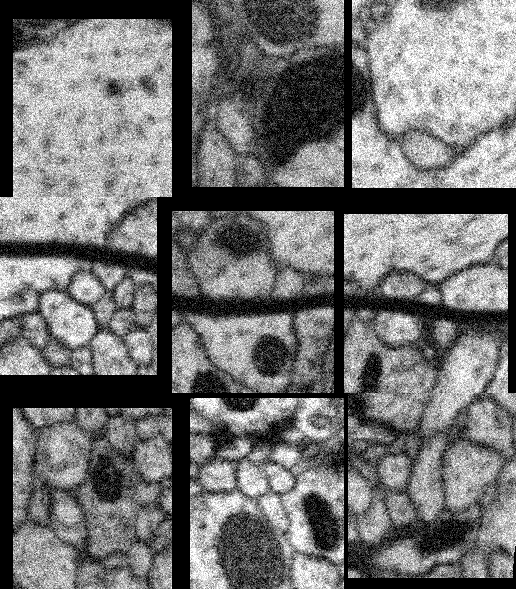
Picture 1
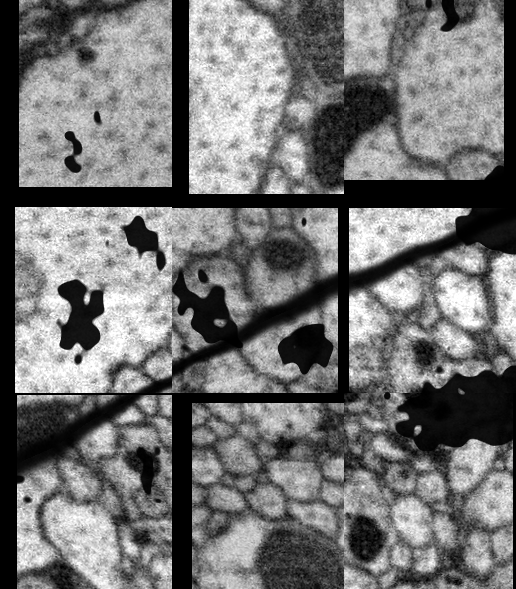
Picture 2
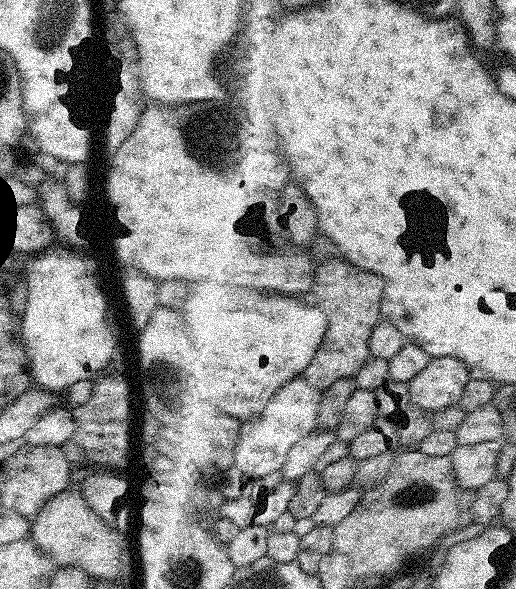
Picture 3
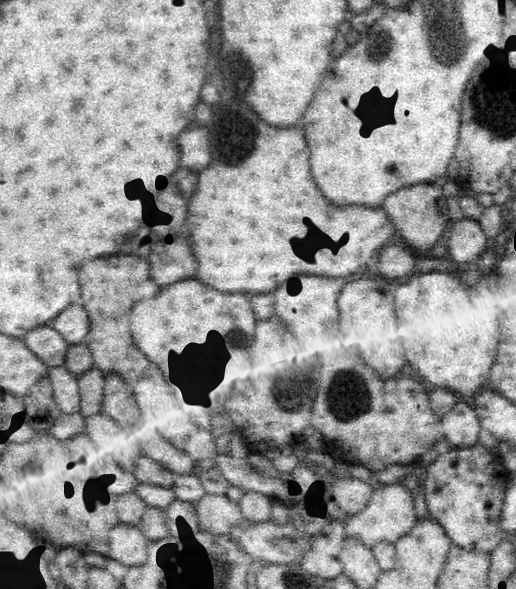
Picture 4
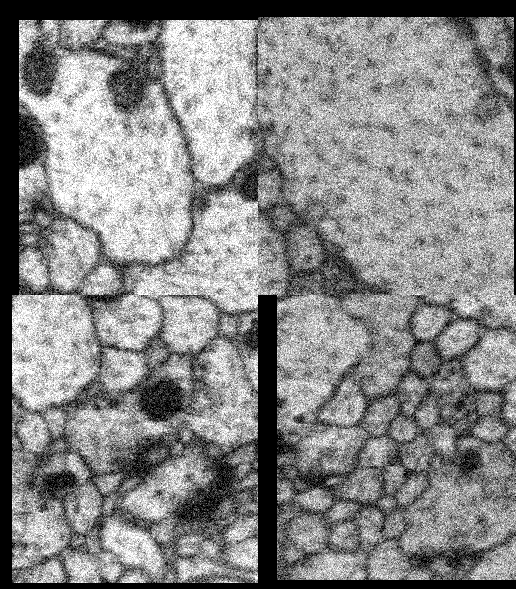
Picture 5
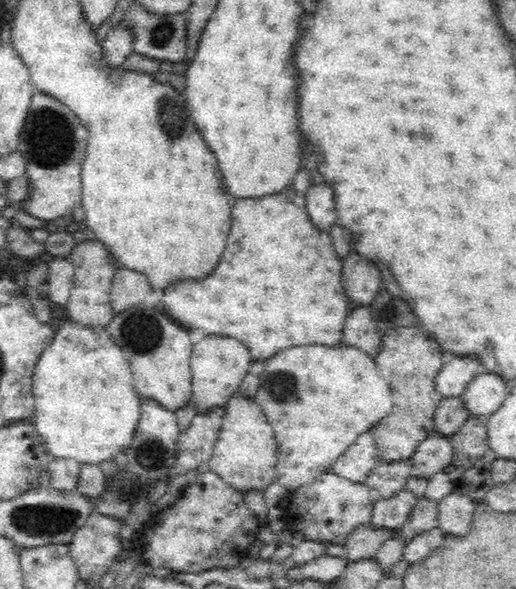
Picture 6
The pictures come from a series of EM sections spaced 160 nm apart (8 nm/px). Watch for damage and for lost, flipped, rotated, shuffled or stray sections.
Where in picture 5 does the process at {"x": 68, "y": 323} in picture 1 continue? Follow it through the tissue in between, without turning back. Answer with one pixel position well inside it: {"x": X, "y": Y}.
{"x": 499, "y": 357}

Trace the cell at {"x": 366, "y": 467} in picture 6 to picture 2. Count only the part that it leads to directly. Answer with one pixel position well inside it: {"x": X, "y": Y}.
{"x": 284, "y": 407}

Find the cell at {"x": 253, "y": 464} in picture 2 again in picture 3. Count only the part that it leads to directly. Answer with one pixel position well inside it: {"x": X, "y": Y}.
{"x": 310, "y": 495}

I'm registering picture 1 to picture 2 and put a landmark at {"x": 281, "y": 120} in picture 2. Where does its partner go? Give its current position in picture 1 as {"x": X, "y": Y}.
{"x": 219, "y": 90}

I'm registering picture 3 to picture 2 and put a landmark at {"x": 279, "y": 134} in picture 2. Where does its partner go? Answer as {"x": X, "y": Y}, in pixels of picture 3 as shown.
{"x": 285, "y": 144}

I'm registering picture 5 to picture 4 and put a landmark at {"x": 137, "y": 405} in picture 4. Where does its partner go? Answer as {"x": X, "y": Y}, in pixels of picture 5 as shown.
{"x": 358, "y": 405}

